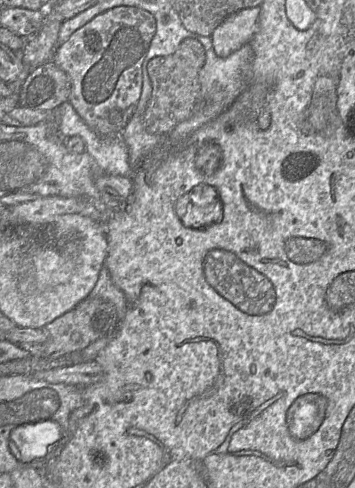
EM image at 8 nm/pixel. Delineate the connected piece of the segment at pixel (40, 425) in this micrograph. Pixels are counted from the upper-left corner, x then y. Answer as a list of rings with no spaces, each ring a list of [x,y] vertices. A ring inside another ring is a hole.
[[[53,420],[26,423],[14,428],[9,437],[9,448],[23,468],[36,467],[42,472],[42,462],[63,437],[63,431]]]

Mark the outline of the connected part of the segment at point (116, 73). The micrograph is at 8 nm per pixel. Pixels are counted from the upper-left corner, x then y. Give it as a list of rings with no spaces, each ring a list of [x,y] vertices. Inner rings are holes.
[[[117,6],[95,16],[59,45],[51,59],[71,80],[69,102],[101,136],[121,136],[109,122],[112,110],[135,108],[142,94],[142,63],[155,34],[156,20],[143,9]]]

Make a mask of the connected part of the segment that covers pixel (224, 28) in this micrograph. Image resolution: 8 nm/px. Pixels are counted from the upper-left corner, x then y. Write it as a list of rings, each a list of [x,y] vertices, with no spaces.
[[[250,7],[228,16],[211,35],[212,45],[218,57],[225,58],[249,44],[253,38],[260,14],[260,7]]]

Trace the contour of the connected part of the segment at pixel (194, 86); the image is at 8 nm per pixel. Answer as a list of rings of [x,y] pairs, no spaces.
[[[192,38],[181,41],[173,54],[157,56],[149,61],[147,69],[152,92],[144,113],[144,126],[148,133],[166,136],[176,125],[196,112],[202,102],[199,71],[204,62],[204,48],[199,41]]]

